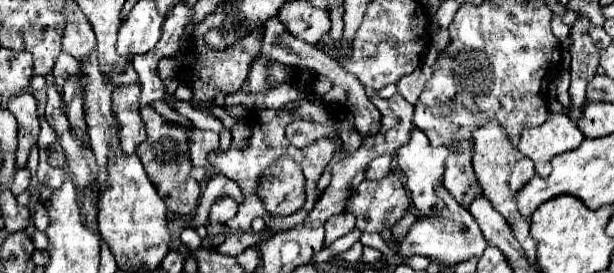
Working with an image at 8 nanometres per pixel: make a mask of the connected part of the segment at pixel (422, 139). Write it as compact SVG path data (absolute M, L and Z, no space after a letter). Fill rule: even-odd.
M412 128L410 130L410 140L408 144L404 144L398 152L396 152L396 162L398 162L398 168L402 170L402 174L406 176L406 186L412 194L412 202L414 206L420 210L422 216L438 216L444 202L434 194L434 184L438 180L442 180L442 174L444 174L444 160L448 156L448 150L446 148L434 148L428 140L428 136L420 130L420 128Z

